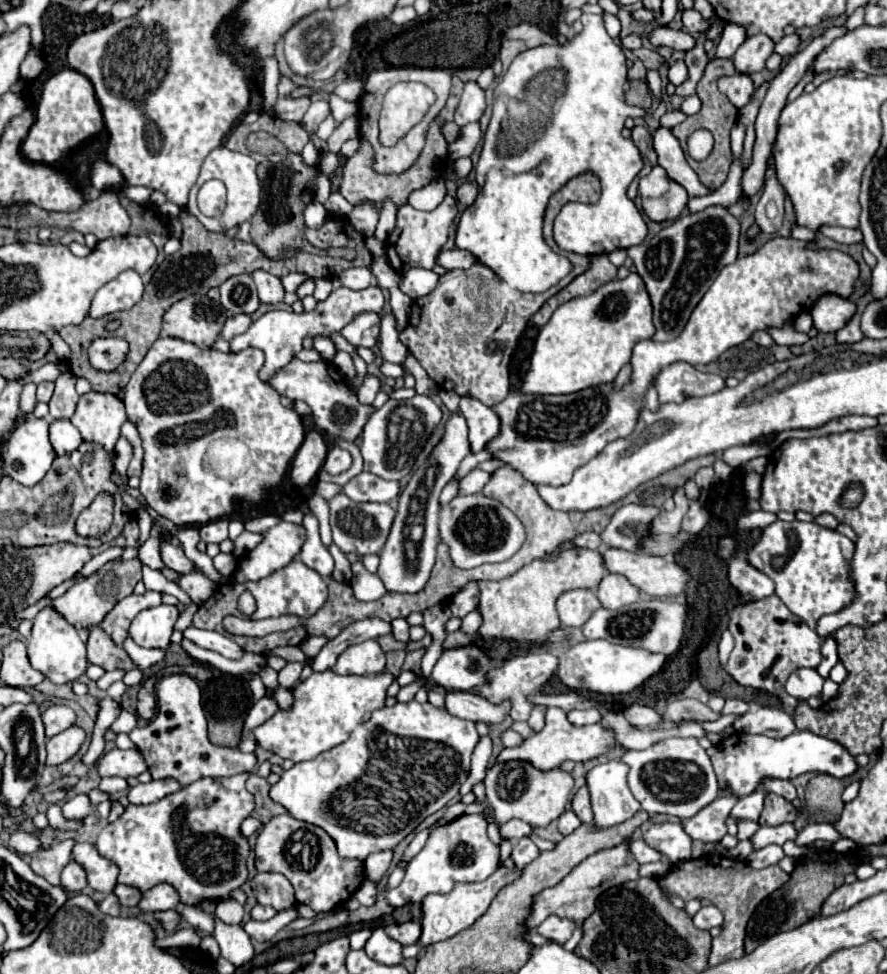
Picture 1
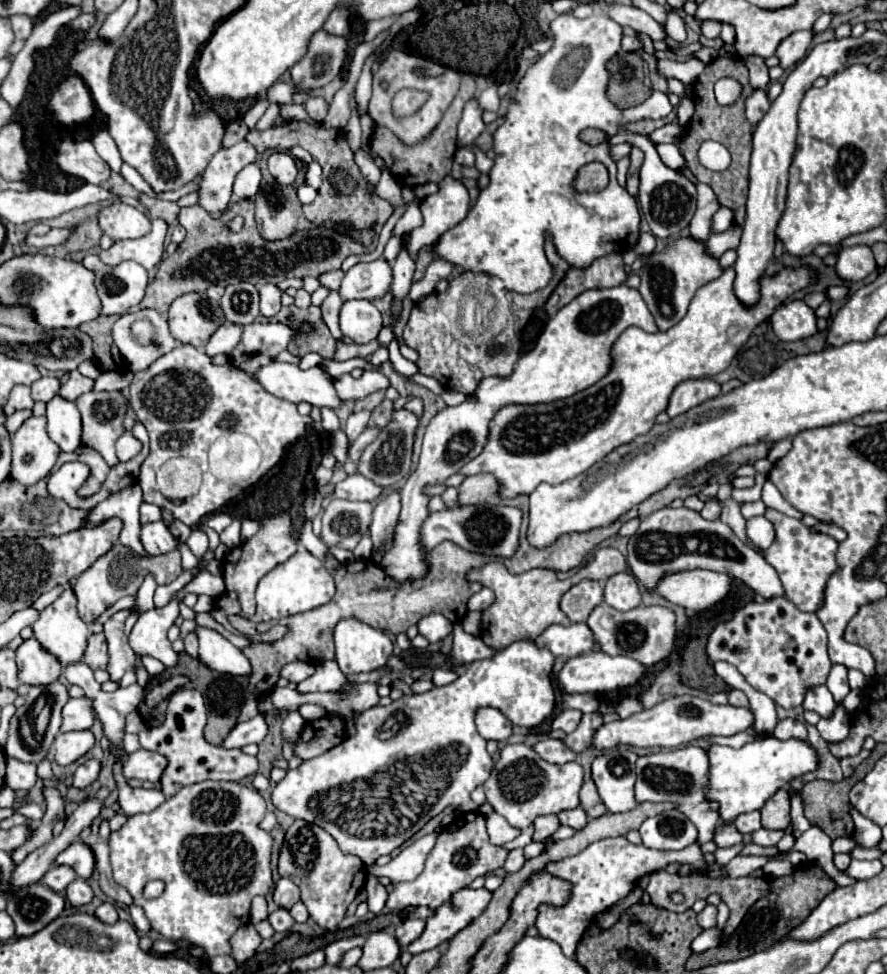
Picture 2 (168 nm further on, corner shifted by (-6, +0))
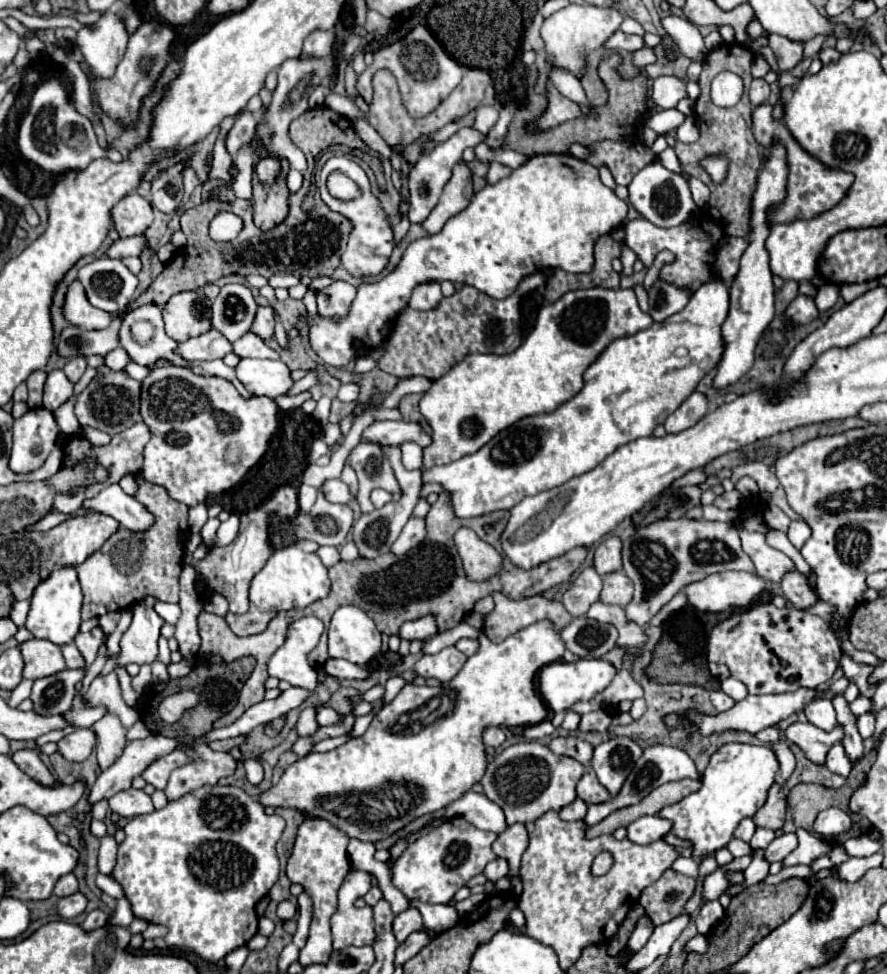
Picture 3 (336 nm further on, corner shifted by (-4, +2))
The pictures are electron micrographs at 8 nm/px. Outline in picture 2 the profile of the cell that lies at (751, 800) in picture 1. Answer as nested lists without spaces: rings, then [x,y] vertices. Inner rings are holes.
[[[747,812],[747,814],[741,814],[737,820],[735,820],[735,828],[741,832],[741,834],[751,834],[755,830],[761,828],[761,818],[759,818],[759,812]]]

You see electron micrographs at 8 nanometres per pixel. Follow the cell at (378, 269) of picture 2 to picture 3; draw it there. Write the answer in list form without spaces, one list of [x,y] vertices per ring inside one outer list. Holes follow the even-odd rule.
[[[331,158],[331,160],[327,160],[327,164],[325,164],[323,170],[321,170],[321,176],[319,176],[319,192],[321,192],[323,202],[325,202],[331,210],[347,216],[347,218],[353,222],[353,230],[351,230],[351,236],[349,236],[347,250],[345,250],[345,254],[341,256],[341,268],[345,268],[345,270],[347,270],[351,276],[355,276],[355,278],[379,276],[379,274],[385,270],[387,262],[389,262],[389,256],[391,256],[391,252],[393,252],[393,248],[395,248],[395,242],[393,242],[393,230],[391,230],[391,226],[389,226],[389,220],[387,220],[385,214],[379,210],[379,204],[377,204],[377,200],[373,198],[373,194],[371,194],[371,190],[369,190],[369,180],[367,180],[365,172],[363,172],[355,162],[351,162],[351,160],[347,160],[347,158]],[[333,172],[343,172],[345,176],[349,176],[349,178],[357,184],[359,196],[357,196],[355,200],[339,200],[339,198],[335,198],[335,196],[329,194],[327,178],[329,178]]]

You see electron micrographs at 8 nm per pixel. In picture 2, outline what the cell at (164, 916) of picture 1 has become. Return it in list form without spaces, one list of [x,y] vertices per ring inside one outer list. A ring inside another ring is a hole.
[[[205,780],[193,786],[185,786],[183,790],[179,790],[173,798],[165,800],[157,810],[149,812],[149,814],[135,814],[129,816],[125,826],[117,832],[111,834],[109,838],[109,848],[111,848],[111,868],[113,868],[113,880],[123,886],[131,896],[133,896],[133,904],[141,906],[145,910],[145,916],[151,922],[151,928],[157,930],[161,936],[173,940],[173,942],[181,942],[185,940],[189,944],[189,948],[201,948],[203,950],[203,958],[213,958],[217,954],[229,954],[231,952],[231,936],[249,922],[249,910],[251,910],[251,900],[257,894],[267,894],[273,886],[273,874],[271,874],[271,846],[273,846],[273,838],[269,832],[259,828],[259,822],[265,816],[265,800],[261,798],[261,794],[255,788],[247,788],[241,786],[237,782],[215,782],[215,780]],[[149,880],[163,880],[165,882],[165,892],[155,898],[155,900],[147,900],[143,898],[143,886]]]

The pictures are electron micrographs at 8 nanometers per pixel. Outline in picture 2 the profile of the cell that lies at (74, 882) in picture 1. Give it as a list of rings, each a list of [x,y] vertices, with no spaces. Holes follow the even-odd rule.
[[[77,878],[75,882],[71,882],[65,892],[67,892],[67,902],[73,908],[81,908],[93,900],[93,890],[89,888],[89,884],[83,878]]]

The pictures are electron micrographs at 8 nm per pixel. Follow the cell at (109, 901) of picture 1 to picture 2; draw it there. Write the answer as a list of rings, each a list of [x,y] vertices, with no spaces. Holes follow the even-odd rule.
[[[103,902],[103,904],[95,910],[95,916],[97,916],[101,922],[105,922],[105,924],[115,924],[115,922],[117,922],[117,910],[115,910],[115,906],[109,904],[109,902]]]

